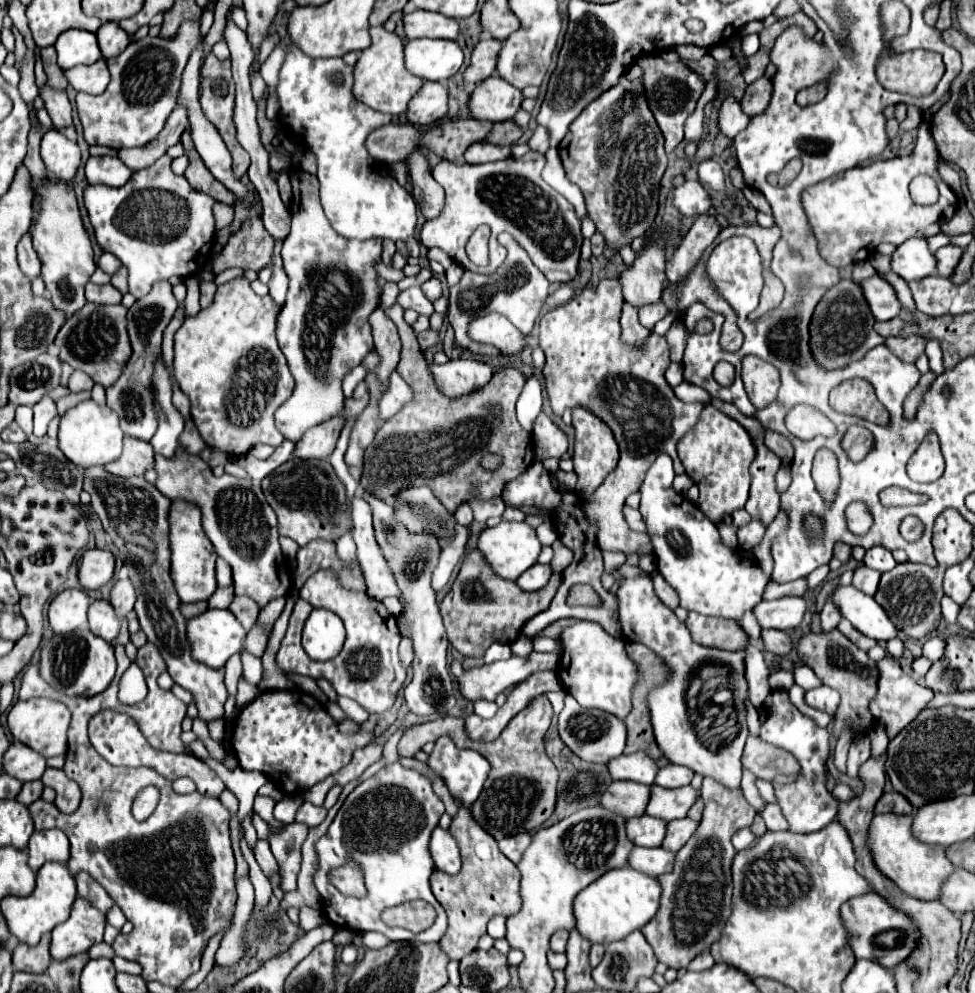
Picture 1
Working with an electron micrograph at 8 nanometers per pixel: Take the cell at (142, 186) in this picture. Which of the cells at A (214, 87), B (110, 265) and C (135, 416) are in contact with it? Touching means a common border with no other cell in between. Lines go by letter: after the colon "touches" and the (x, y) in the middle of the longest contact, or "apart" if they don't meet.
A: apart
B: touches (114, 255)
C: touches (151, 287)

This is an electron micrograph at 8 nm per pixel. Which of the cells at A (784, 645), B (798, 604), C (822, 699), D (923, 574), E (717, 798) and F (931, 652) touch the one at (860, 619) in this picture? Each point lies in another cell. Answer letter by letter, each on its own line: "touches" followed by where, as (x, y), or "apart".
A: apart
B: apart
C: apart
D: touches (887, 615)
E: apart
F: apart

